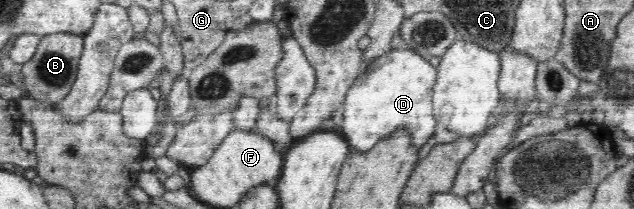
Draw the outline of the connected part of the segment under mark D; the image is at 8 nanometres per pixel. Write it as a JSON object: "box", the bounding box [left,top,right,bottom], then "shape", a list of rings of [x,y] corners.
{"box":[339,49,438,151],"shape":[[[393,49],[383,52],[375,58],[366,70],[363,70],[354,79],[344,100],[343,121],[339,122],[340,133],[352,148],[352,151],[369,151],[386,136],[392,136],[398,130],[406,130],[411,134],[416,147],[421,148],[428,138],[434,135],[438,128],[434,116],[433,96],[436,82],[437,68],[417,52],[410,49]]]}

